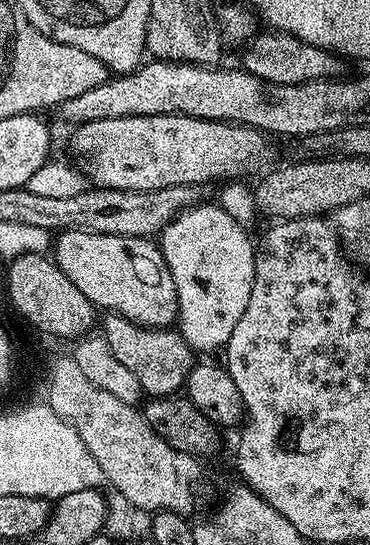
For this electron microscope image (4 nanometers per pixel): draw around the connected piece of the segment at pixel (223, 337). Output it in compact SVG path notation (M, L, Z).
M211 201L199 203L170 221L170 225L166 225L158 236L160 252L170 269L170 277L174 277L174 289L178 289L178 330L196 353L227 348L234 325L238 325L242 313L246 313L250 289L254 285L254 239L244 232L247 231L245 224L240 223L227 206L217 206Z

